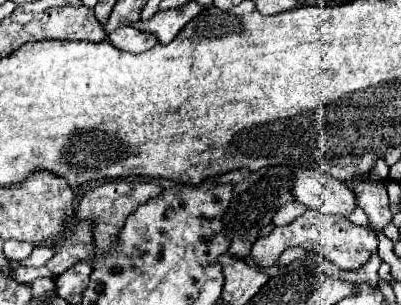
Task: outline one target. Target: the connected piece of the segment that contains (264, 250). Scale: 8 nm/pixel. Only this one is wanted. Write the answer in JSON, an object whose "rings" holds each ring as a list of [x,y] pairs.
{"rings":[[[308,209],[292,223],[284,227],[274,227],[274,231],[266,239],[258,239],[252,247],[250,257],[256,261],[256,265],[272,267],[288,247],[304,247],[308,251],[318,251],[340,269],[360,269],[372,254],[378,251],[378,235],[372,233],[371,228],[354,225],[344,217],[324,215]]]}

